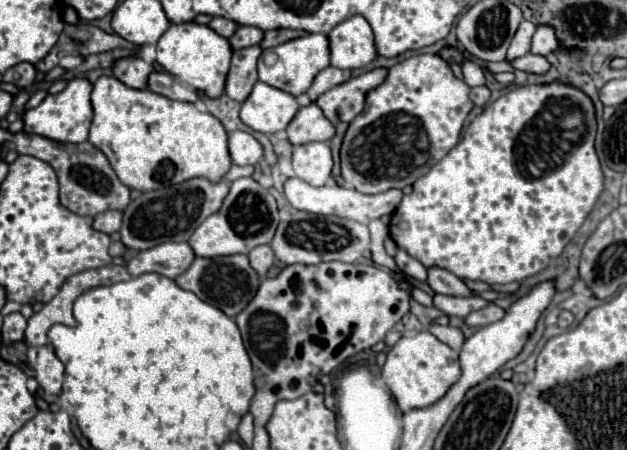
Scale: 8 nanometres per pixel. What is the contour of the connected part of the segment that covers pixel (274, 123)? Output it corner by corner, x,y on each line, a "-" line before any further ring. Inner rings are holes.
257,81
251,95
241,105
241,121
253,131
271,135
285,131
297,111
299,105
293,95

